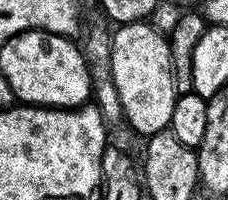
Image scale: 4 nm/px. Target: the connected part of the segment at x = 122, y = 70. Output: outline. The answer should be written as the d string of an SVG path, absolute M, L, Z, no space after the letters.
M149 22L124 23L113 32L110 48L110 68L112 69L112 81L116 85L116 93L120 93L120 105L125 122L130 122L134 131L139 131L142 137L149 137L169 128L172 121L172 109L176 92L174 90L174 78L170 72L172 57L170 56L170 40L161 35Z

